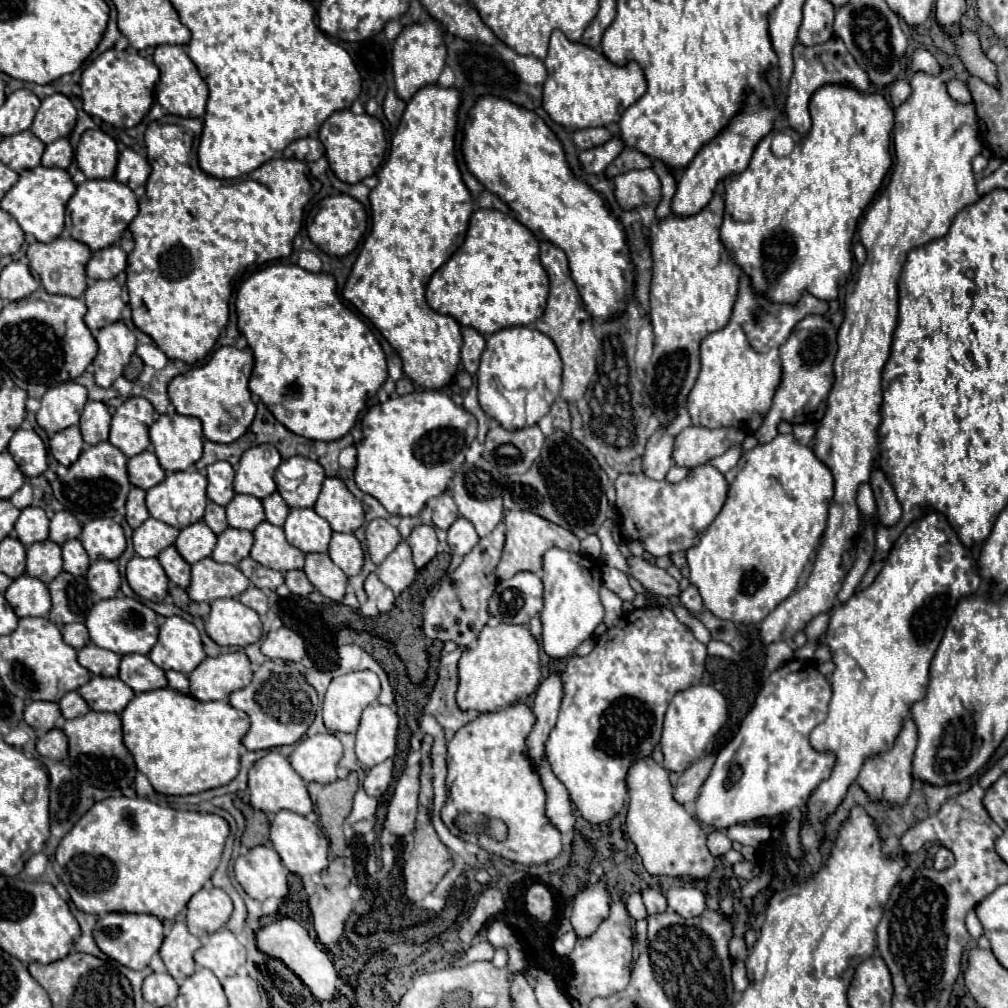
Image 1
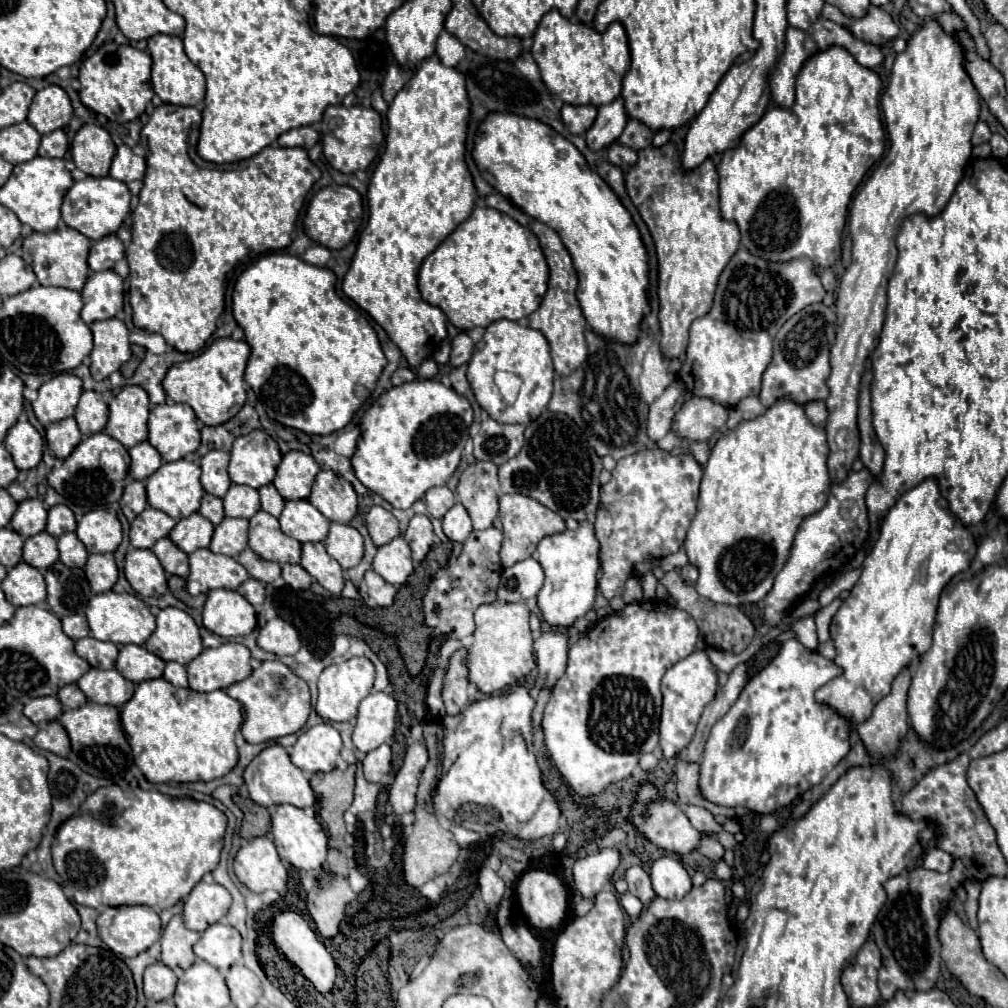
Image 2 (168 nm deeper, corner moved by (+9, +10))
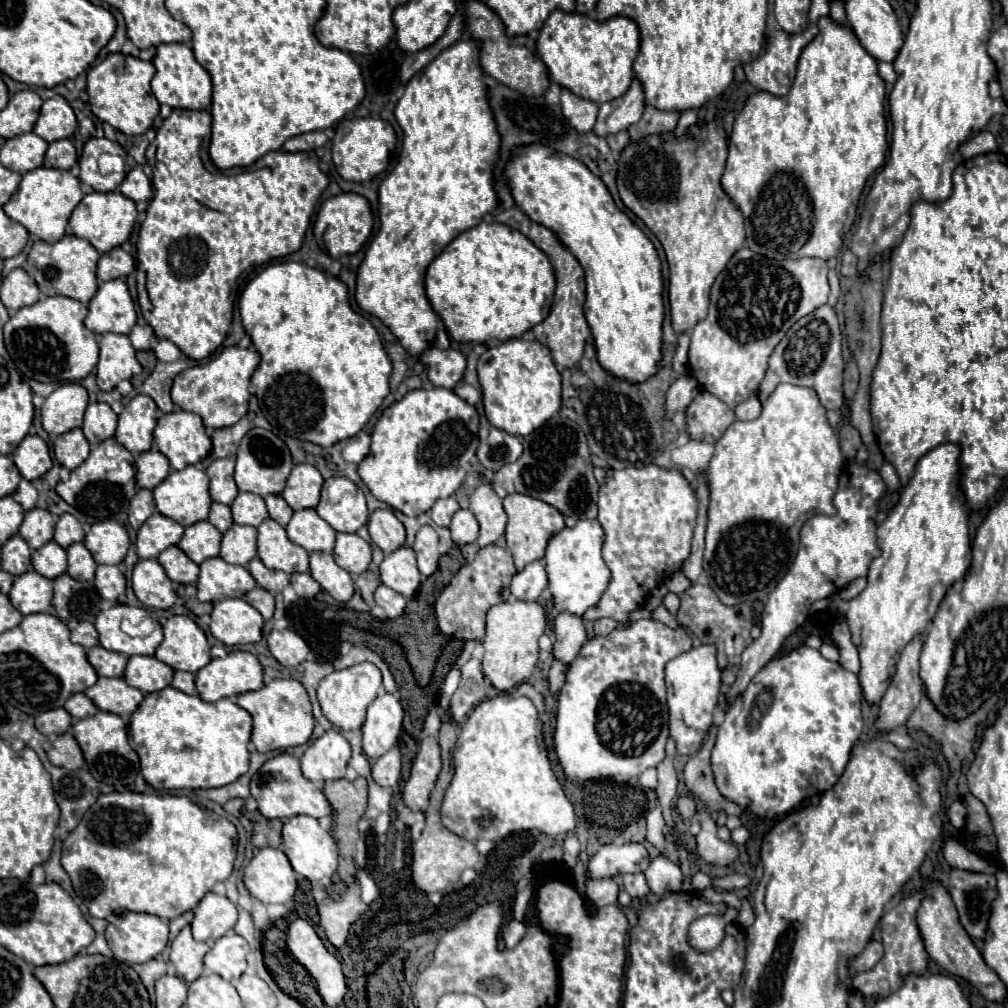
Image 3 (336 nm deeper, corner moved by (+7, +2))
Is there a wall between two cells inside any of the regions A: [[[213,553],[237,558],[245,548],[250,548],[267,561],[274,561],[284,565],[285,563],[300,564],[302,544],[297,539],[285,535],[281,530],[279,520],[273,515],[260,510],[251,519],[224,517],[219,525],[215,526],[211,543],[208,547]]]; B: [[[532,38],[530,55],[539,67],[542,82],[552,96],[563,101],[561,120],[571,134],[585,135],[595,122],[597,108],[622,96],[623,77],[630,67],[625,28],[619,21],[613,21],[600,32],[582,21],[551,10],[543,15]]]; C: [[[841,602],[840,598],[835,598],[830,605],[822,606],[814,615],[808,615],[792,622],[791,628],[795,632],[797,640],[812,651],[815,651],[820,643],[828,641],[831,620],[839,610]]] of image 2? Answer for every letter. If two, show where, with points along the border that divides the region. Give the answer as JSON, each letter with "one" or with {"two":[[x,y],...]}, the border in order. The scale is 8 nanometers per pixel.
{"A":{"two":[[248,519],[247,533],[248,547]]},"B":{"two":[[563,104],[592,104],[596,108]]},"C":{"two":[[814,615],[816,636],[820,642]]}}

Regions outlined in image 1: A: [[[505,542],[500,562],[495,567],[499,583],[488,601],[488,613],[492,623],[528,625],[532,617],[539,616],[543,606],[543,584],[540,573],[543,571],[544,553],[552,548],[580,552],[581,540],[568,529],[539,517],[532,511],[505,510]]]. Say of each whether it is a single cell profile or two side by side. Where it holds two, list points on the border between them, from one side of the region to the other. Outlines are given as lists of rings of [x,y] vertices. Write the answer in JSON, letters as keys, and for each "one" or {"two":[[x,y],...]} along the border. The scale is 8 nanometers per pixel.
{"A":{"two":[[539,574],[529,570],[521,570],[505,579],[499,580]]}}

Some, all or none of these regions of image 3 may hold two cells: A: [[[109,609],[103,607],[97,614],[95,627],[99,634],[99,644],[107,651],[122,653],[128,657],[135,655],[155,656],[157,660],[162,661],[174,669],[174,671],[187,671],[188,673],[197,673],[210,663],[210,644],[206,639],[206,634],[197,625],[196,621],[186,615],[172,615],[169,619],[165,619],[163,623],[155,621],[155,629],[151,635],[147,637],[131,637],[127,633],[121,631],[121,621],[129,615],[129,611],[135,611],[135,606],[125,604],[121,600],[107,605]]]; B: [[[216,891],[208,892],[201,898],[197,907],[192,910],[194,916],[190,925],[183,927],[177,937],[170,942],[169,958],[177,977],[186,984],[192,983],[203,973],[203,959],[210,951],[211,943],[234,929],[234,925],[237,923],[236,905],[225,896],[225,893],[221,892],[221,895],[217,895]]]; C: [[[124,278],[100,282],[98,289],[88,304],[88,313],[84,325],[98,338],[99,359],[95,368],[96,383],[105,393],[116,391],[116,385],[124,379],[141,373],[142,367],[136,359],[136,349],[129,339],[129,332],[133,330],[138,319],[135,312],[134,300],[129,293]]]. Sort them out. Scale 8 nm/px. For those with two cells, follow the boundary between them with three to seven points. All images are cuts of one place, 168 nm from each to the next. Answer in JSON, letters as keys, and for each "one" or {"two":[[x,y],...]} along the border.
{"A":{"two":[[162,623],[163,638],[156,647],[154,655]]},"B":{"two":[[190,925],[191,935],[196,940],[210,943]]},"C":{"two":[[127,335],[117,332],[105,332],[97,337]]}}

